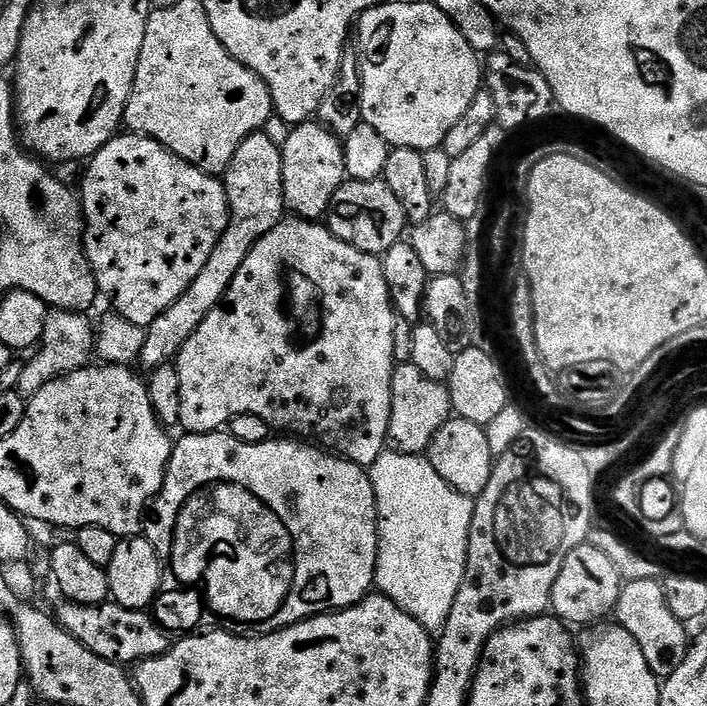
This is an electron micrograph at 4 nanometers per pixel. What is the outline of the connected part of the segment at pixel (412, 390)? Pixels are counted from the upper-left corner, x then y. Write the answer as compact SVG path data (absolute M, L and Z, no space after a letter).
M397 364L392 372L390 386L390 426L388 444L402 454L418 456L427 453L434 434L442 430L447 420L453 419L452 399L447 383L439 384L434 378L426 378L422 370L413 364Z

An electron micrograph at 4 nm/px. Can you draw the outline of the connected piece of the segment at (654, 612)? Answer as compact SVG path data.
M629 580L620 589L614 613L615 623L624 628L642 650L655 676L667 678L682 666L690 647L685 623L674 616L660 580Z

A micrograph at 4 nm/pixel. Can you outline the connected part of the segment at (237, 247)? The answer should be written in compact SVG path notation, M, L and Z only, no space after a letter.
M264 130L250 134L246 142L238 146L238 154L234 154L230 166L223 172L222 179L228 199L228 225L224 236L218 246L214 246L206 266L202 266L202 274L198 274L191 286L165 312L158 314L154 322L146 326L139 367L151 370L175 361L182 346L190 342L194 330L198 330L198 326L206 322L210 310L220 305L222 298L230 290L230 282L234 282L234 274L242 270L242 262L246 262L250 250L254 250L256 243L285 219L281 145L277 141L275 144L268 134Z

